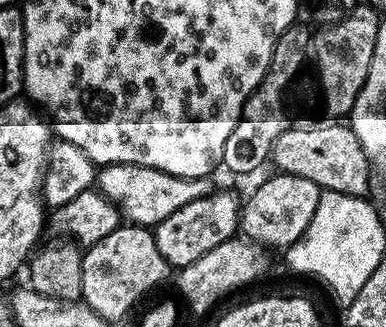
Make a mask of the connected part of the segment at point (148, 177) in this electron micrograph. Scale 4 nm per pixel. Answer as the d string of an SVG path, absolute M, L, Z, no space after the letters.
M109 163L98 171L98 190L119 210L129 224L137 227L155 228L157 223L166 221L170 213L178 213L182 205L198 201L204 195L212 194L214 184L211 178L187 179L159 171L153 167L130 165L129 163Z

